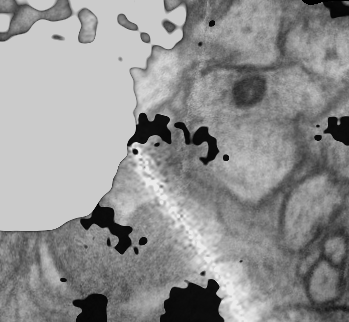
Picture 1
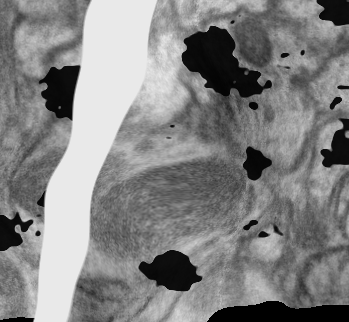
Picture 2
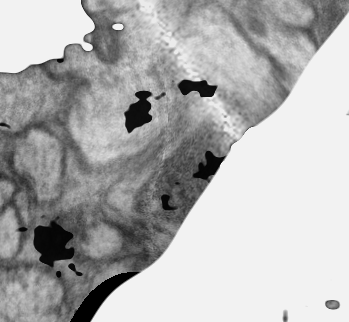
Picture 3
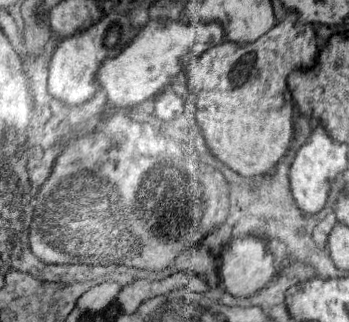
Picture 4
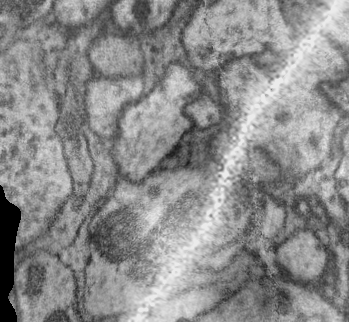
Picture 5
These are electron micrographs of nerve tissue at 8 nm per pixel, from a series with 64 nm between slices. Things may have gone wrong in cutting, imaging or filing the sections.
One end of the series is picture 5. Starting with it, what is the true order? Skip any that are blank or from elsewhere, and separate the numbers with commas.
5, 2, 3, 1, 4

